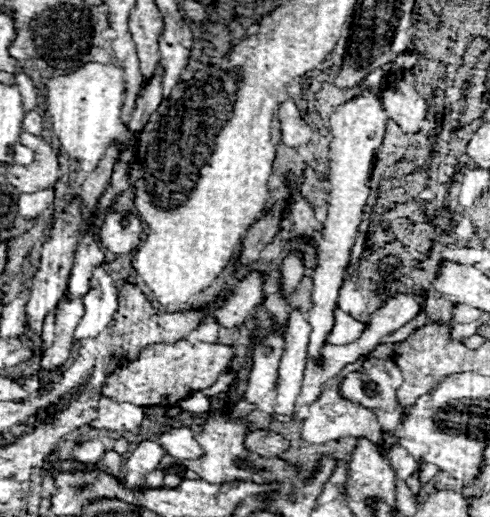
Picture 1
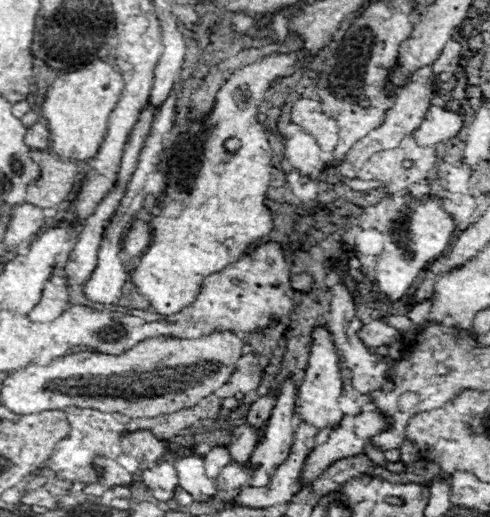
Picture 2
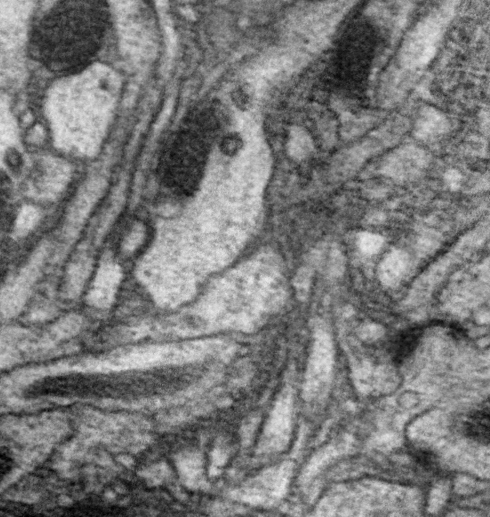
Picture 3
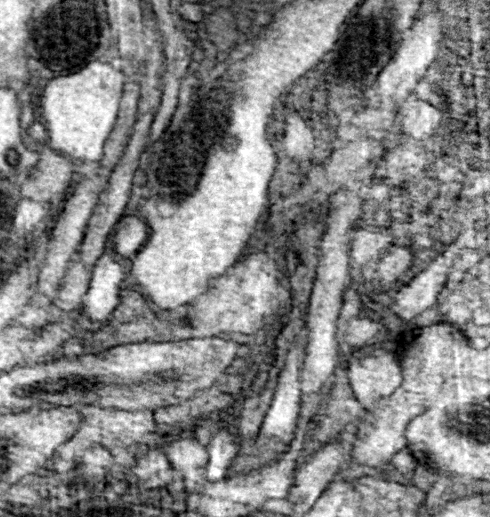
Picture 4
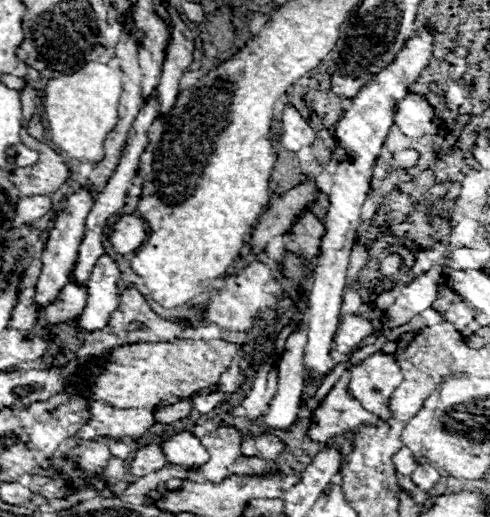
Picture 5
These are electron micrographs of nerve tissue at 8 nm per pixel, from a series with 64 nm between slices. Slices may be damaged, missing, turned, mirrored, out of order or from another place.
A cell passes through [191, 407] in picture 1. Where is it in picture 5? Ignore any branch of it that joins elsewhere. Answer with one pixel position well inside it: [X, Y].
[202, 404]

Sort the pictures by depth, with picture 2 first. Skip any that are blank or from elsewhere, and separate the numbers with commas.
2, 3, 4, 5, 1

